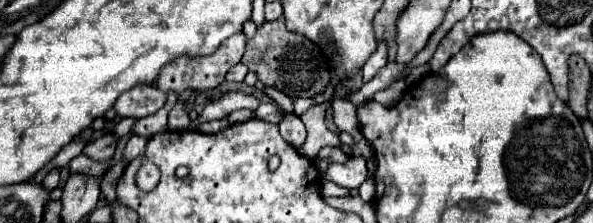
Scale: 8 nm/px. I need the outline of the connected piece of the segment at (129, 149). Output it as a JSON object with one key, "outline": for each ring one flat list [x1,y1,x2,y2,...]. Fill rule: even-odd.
{"outline":[[130,136,128,142,126,142,126,148,124,148,124,156,126,160,134,160,136,156,140,156,144,150,146,150,146,138,144,136]]}

